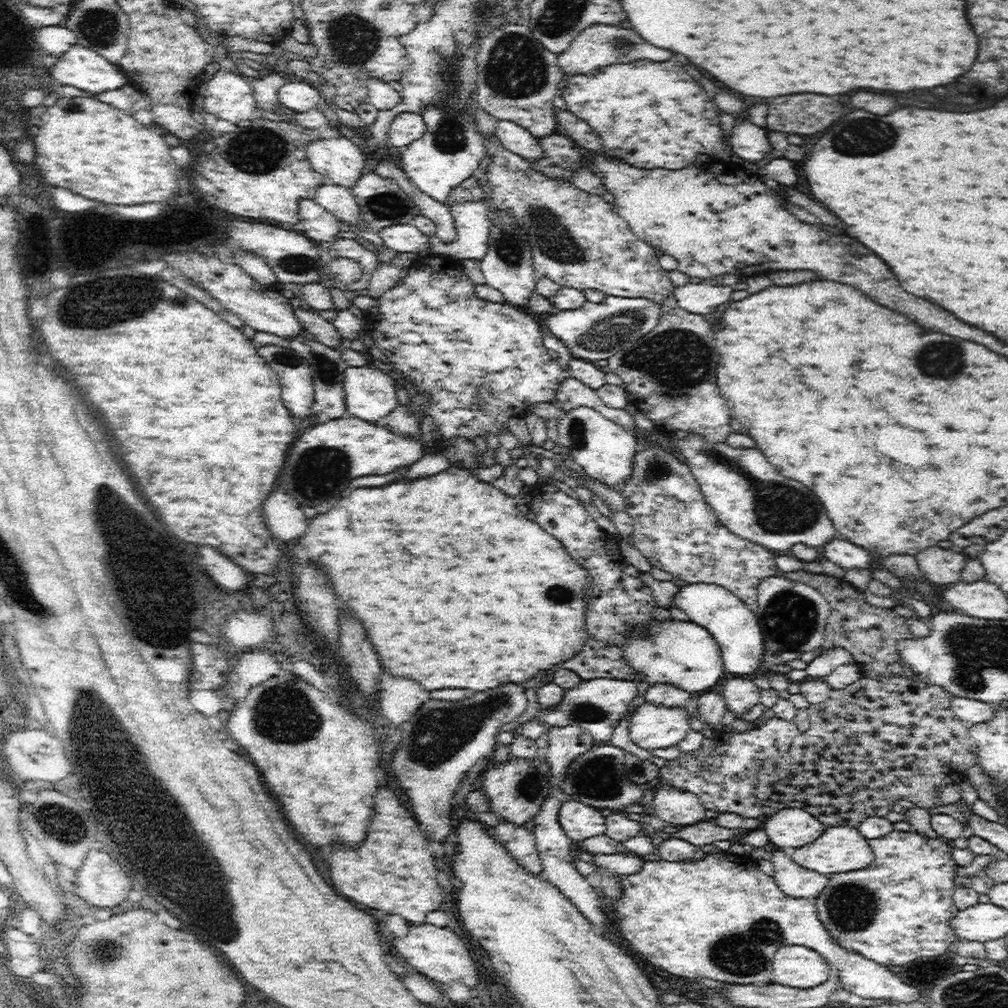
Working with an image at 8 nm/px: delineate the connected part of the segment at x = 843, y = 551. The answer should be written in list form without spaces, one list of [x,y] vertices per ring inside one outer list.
[[[836,537],[832,542],[822,546],[826,558],[841,566],[844,570],[852,568],[869,568],[871,556],[865,549],[849,540]]]

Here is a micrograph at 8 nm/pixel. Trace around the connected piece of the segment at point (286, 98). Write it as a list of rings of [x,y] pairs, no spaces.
[[[304,79],[292,80],[280,90],[278,90],[278,98],[281,104],[296,113],[302,113],[312,108],[317,108],[322,102],[320,92]]]

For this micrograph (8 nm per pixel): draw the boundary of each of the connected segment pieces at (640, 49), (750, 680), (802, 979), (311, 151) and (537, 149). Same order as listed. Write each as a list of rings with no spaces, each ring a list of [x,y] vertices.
[[[593,24],[586,27],[565,51],[557,55],[558,64],[561,66],[565,77],[569,75],[587,73],[599,68],[604,68],[616,63],[628,63],[638,58],[650,58],[650,60],[668,60],[670,50],[666,48],[656,48],[648,44],[644,38],[640,37],[632,28],[619,26],[608,26],[607,24]]]
[[[734,677],[723,681],[726,708],[741,716],[755,704],[760,703],[761,689],[754,683],[754,677]]]
[[[800,944],[782,946],[773,959],[774,982],[794,988],[812,988],[826,982],[830,964],[812,948]]]
[[[320,139],[310,142],[306,148],[306,156],[314,170],[323,175],[328,183],[351,189],[364,168],[365,156],[350,139]]]
[[[499,120],[496,124],[495,136],[499,138],[504,148],[528,160],[536,160],[543,155],[539,139],[523,126],[510,120]]]

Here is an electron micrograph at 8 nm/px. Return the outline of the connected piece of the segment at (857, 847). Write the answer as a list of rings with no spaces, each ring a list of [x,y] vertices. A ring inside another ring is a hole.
[[[842,825],[827,827],[814,842],[798,847],[790,857],[798,865],[827,876],[866,868],[876,859],[868,839],[860,833],[860,829]]]

